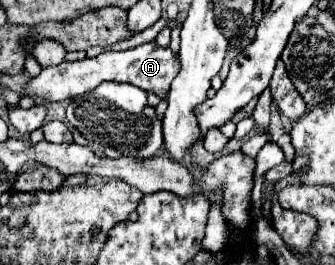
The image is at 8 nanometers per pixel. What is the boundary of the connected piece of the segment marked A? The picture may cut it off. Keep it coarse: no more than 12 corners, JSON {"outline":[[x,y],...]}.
{"outline":[[145,42],[43,68],[27,90],[71,100],[105,80],[165,100],[179,54]]}

